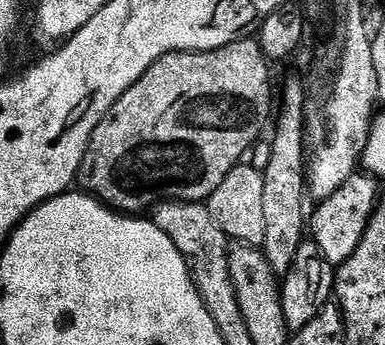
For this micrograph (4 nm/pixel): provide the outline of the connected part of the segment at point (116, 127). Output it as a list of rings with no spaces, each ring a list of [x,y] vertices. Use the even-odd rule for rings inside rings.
[[[256,37],[240,38],[238,42],[227,44],[218,50],[199,50],[196,52],[182,52],[180,54],[165,54],[151,68],[147,68],[145,75],[140,78],[123,96],[119,96],[117,103],[110,108],[107,116],[95,128],[95,132],[89,141],[89,147],[85,153],[85,159],[81,165],[79,175],[79,186],[86,194],[94,198],[103,196],[102,204],[110,210],[116,210],[130,216],[141,216],[161,205],[162,202],[199,202],[204,203],[227,180],[231,171],[242,165],[245,153],[261,138],[261,133],[270,125],[275,114],[275,90],[269,83],[269,69],[271,63],[266,58],[261,45],[257,43]]]

